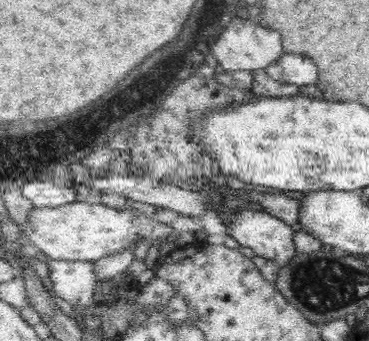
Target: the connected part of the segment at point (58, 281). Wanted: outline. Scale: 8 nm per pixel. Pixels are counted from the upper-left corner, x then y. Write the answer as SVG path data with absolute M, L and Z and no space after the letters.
M48 257L45 268L53 285L53 293L59 298L72 307L90 307L93 304L93 293L101 281L95 277L91 261Z

